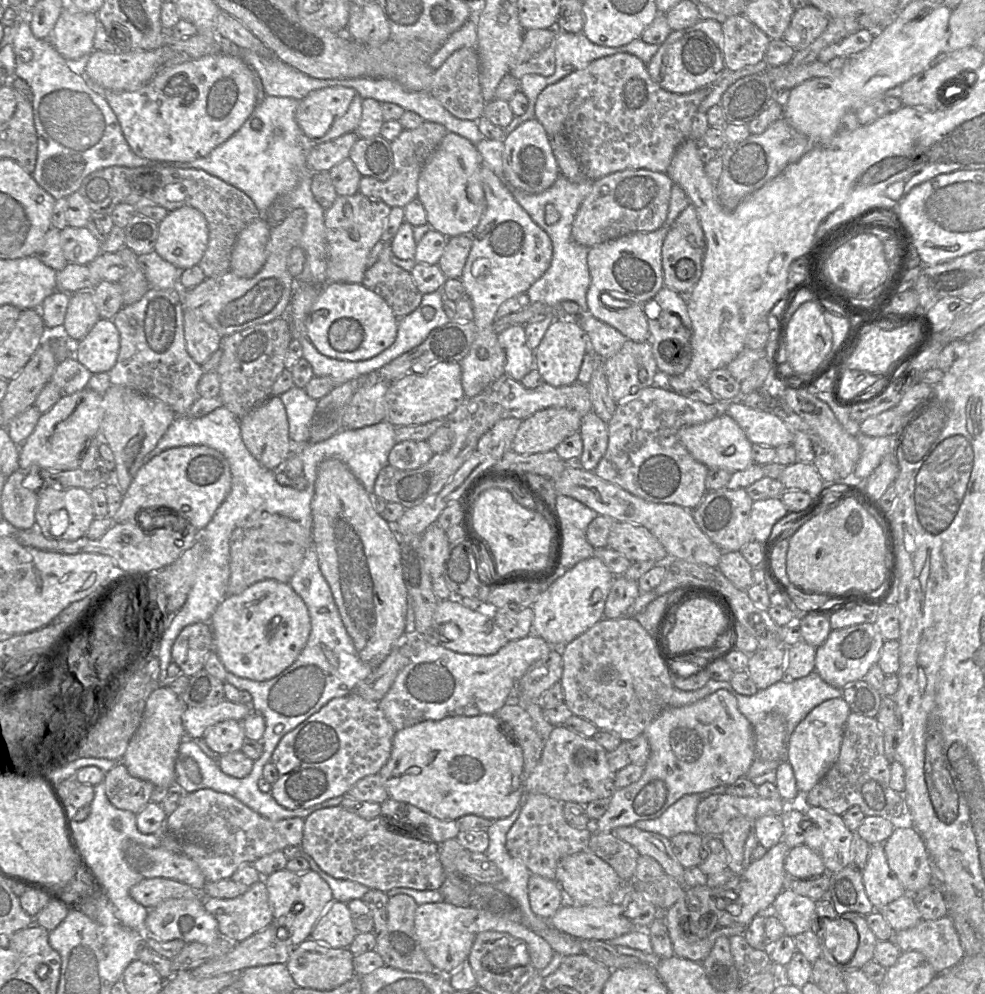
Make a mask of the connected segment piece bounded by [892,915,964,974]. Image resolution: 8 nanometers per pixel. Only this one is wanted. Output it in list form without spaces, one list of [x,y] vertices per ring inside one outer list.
[[[946,915],[937,920],[921,919],[915,926],[894,932],[892,941],[899,947],[902,953],[919,951],[937,974],[947,971],[957,965],[964,957],[964,950],[952,919]]]

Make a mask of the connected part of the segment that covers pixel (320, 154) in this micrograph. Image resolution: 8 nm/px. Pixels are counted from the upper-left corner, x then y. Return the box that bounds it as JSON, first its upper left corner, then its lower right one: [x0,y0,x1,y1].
[306,132,359,172]

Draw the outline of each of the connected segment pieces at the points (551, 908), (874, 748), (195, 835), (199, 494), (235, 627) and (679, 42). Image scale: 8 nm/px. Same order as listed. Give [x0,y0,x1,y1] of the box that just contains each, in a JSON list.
[[528,874,566,921],[800,712,905,820],[166,789,304,882],[114,446,231,531],[209,580,311,681],[646,19,726,94]]

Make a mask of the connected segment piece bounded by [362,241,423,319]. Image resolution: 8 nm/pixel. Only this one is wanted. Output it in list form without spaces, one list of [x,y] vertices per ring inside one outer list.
[[[391,241],[383,243],[376,263],[364,274],[362,284],[380,296],[400,319],[415,311],[422,301],[422,294],[411,273],[391,262]]]

